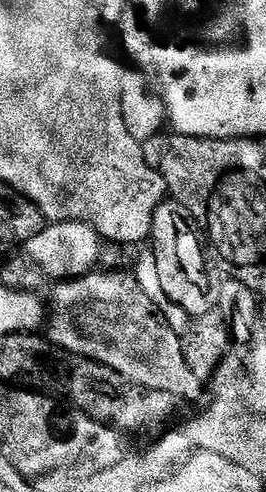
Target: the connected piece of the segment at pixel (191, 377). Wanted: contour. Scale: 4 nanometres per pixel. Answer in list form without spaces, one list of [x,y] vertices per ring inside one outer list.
[[[93,271],[87,273],[85,277],[73,277],[64,279],[59,282],[60,285],[52,293],[52,305],[50,301],[50,312],[46,317],[46,336],[57,349],[64,349],[68,353],[77,353],[83,357],[90,357],[98,361],[106,367],[114,367],[114,371],[118,371],[122,375],[126,375],[139,385],[145,385],[151,389],[161,389],[162,391],[170,391],[174,395],[183,397],[185,401],[195,402],[195,397],[200,397],[206,393],[205,382],[198,379],[198,375],[194,375],[194,371],[190,371],[190,367],[186,363],[186,355],[184,354],[184,343],[181,334],[175,333],[170,327],[170,323],[166,323],[164,316],[158,311],[158,307],[154,307],[154,299],[150,299],[150,295],[146,295],[146,291],[142,291],[142,287],[138,287],[135,276],[131,272],[128,273],[100,273],[101,271]]]

